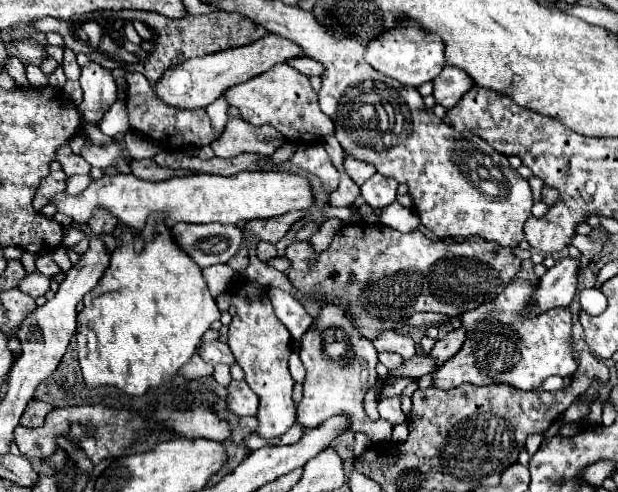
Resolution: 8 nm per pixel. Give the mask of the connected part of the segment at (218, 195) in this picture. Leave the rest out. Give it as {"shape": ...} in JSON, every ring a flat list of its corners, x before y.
{"shape":[[243,172,235,176,215,176,215,174,195,174,187,178,169,178,163,182,147,182,141,178,135,178,133,174,115,174,115,176,103,176,99,180,93,180,87,190,81,196,69,196,67,192,55,194,51,202,57,204,59,212,69,214,75,222,87,222,95,208,107,208,111,210,123,224,141,230,147,222,147,218,153,212,165,212,167,214,167,226,175,226,177,222,191,222,191,224,207,224,207,222,221,222,221,224,237,224,239,220,255,220,255,218,273,218,281,216,291,210,305,210,315,204,315,196,311,190,311,184,305,176,293,174,293,172]]}

